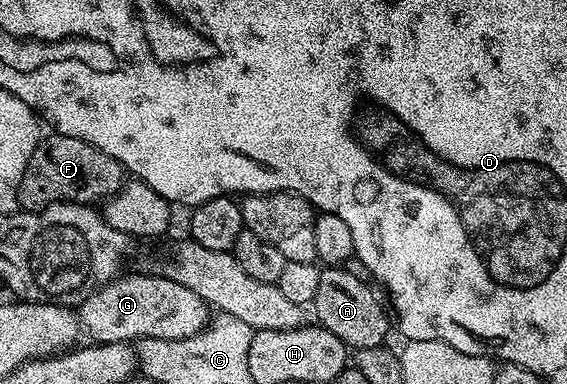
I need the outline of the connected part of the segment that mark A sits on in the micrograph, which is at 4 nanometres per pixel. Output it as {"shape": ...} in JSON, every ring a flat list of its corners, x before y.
{"shape":[[329,266,321,269,320,274,321,280,318,281,318,292,314,301,315,321,334,332,334,336,338,336,338,340,342,340,353,351,385,345,389,341,390,314,382,298,380,303,379,296,358,275,351,274,348,268]]}

